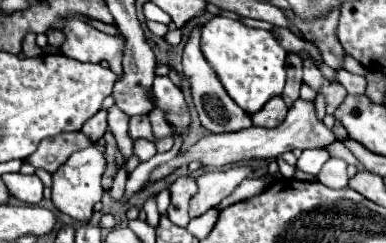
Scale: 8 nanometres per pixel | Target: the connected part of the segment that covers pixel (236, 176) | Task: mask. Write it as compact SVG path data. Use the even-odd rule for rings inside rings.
M233 165L229 169L205 171L197 177L199 191L189 201L189 217L199 217L211 207L217 207L223 197L231 195L231 191L253 173L251 165Z

